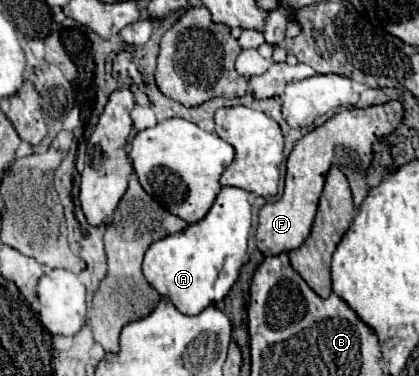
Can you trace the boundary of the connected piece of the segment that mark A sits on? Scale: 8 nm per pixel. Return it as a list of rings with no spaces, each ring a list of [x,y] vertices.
[[[223,187],[203,221],[151,243],[143,259],[143,275],[149,285],[157,289],[161,297],[169,299],[181,313],[197,315],[205,307],[221,301],[237,281],[247,251],[249,229],[249,193],[239,187]]]

